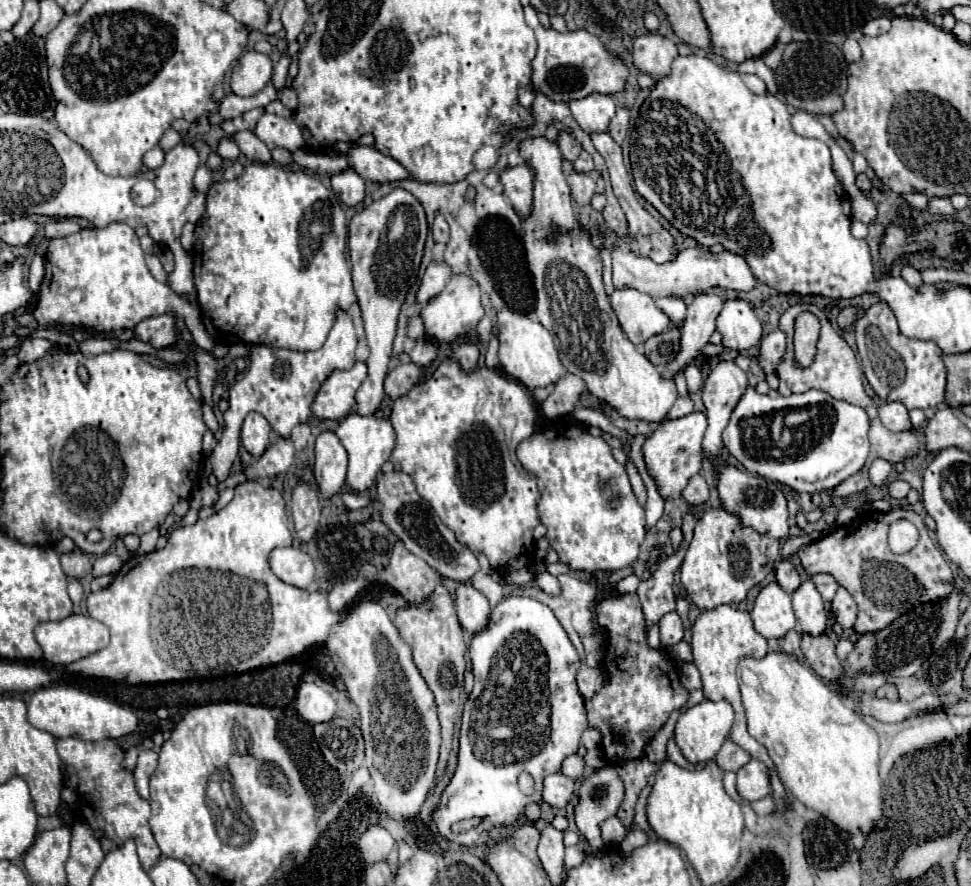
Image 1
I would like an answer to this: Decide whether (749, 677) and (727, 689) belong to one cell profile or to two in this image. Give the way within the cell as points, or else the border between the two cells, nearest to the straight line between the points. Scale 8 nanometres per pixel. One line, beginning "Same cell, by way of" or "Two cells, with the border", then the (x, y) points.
Two cells, with the border (771, 649), (762, 658), (742, 657), (737, 666), (737, 678), (739, 679), (741, 698), (747, 717), (748, 731), (758, 743), (766, 747), (770, 757)

